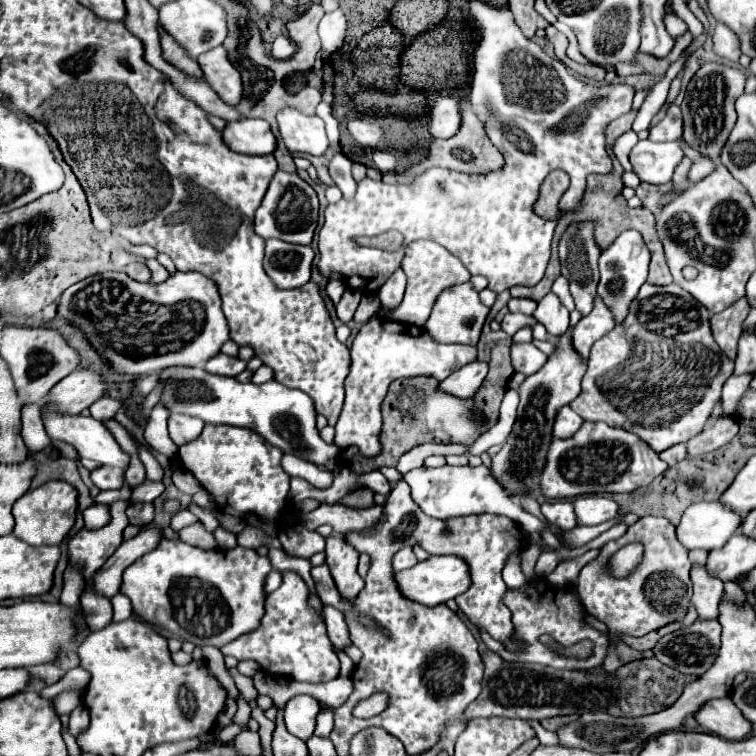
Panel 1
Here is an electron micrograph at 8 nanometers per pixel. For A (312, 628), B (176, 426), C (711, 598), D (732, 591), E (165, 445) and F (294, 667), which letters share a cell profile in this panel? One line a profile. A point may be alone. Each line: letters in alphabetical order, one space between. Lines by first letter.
A F
B
C
D
E

